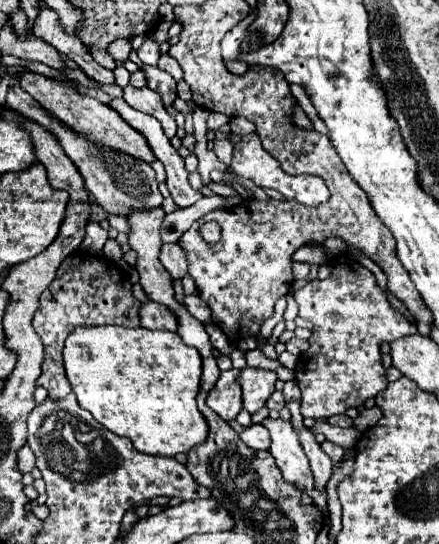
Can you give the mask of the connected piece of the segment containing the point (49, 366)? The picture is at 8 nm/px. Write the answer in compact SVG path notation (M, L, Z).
M74 253L64 259L58 269L52 285L42 293L40 307L34 313L34 329L44 343L44 361L42 375L36 385L44 387L50 397L66 397L72 387L68 385L64 365L62 365L62 349L64 339L70 329L76 325L92 327L92 325L122 325L122 327L140 327L138 317L140 301L132 295L132 283L128 275L114 263L100 255L90 253Z

